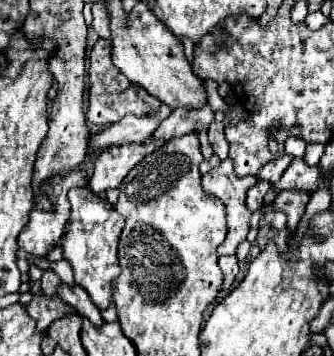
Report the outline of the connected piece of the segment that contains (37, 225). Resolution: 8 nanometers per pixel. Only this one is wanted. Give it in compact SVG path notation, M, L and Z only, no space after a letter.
M72 170L68 174L56 174L56 178L52 178L52 182L44 182L44 192L48 194L48 198L52 198L52 210L40 210L36 204L32 206L32 214L28 220L28 226L24 226L24 230L18 236L18 256L16 256L16 264L20 268L22 274L28 272L28 256L46 256L62 238L64 234L64 226L70 218L70 202L68 202L68 190L74 186L88 186L88 174L84 170Z

